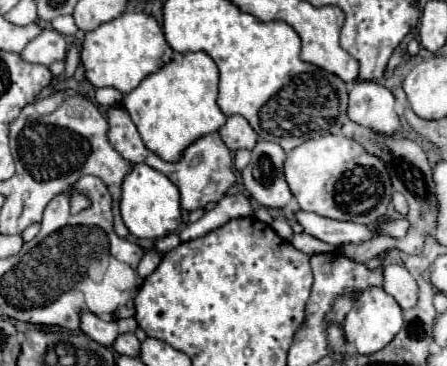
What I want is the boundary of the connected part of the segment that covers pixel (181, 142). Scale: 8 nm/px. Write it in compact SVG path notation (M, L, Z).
M185 53L149 75L135 91L123 97L121 105L135 123L145 147L161 159L175 163L185 147L225 125L227 117L217 105L217 83L219 69L207 53Z

